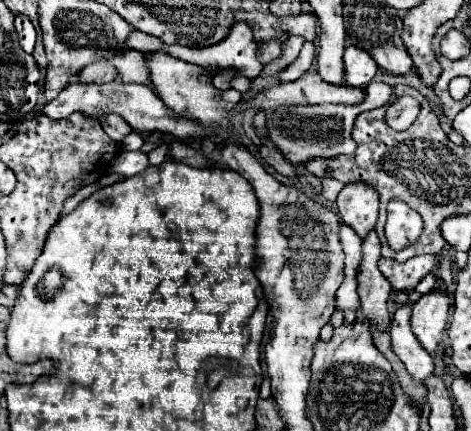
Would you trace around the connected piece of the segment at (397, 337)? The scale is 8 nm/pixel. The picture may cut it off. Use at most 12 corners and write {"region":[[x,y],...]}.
{"region":[[409,306],[395,310],[391,350],[413,380],[435,374],[433,358],[409,326]]}

